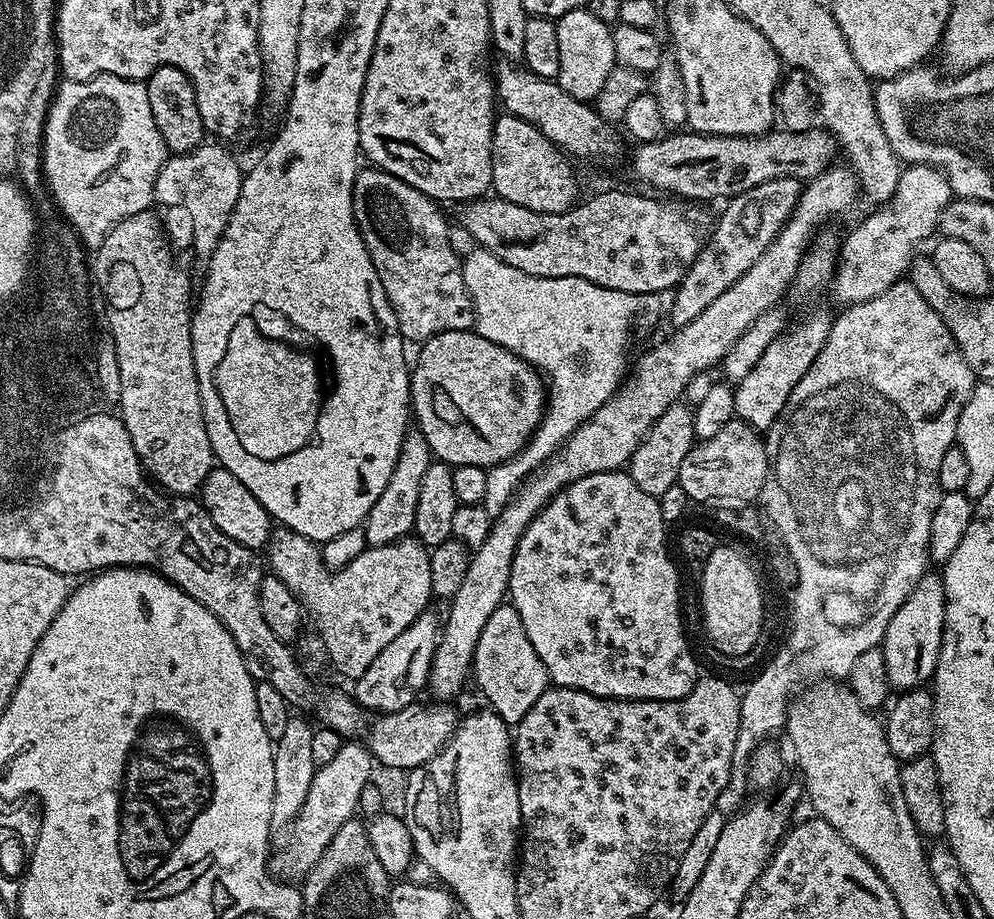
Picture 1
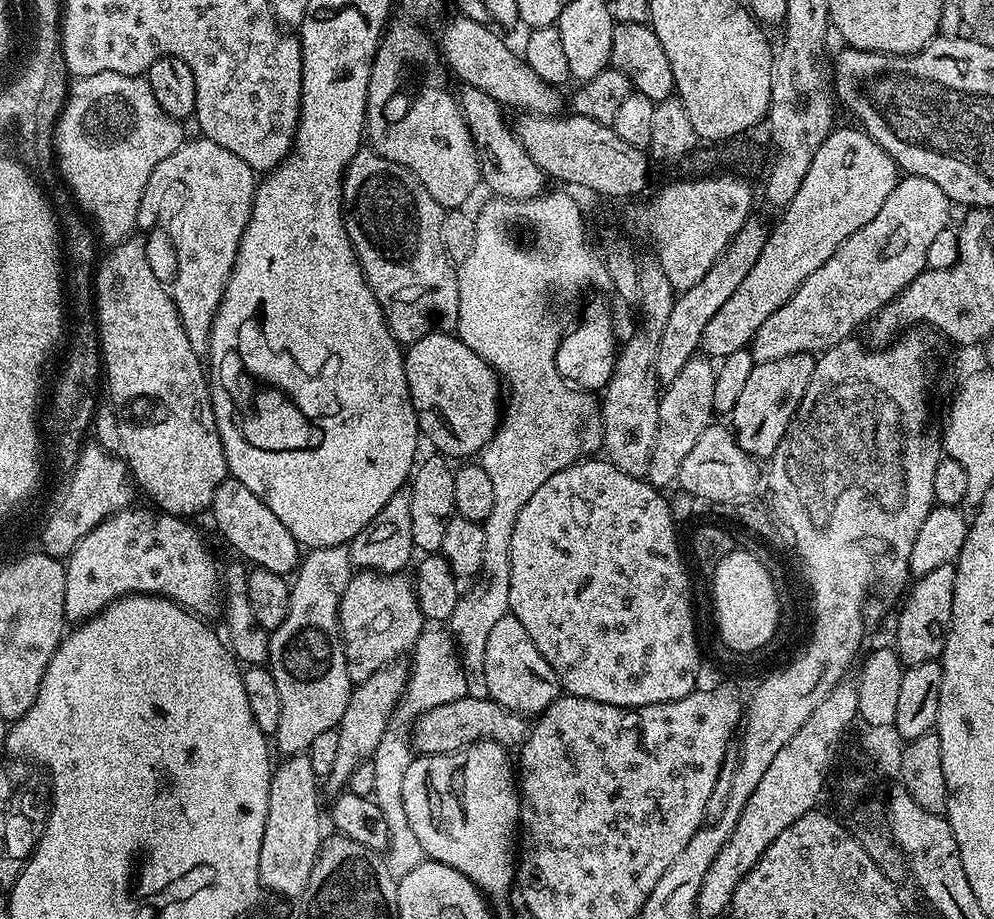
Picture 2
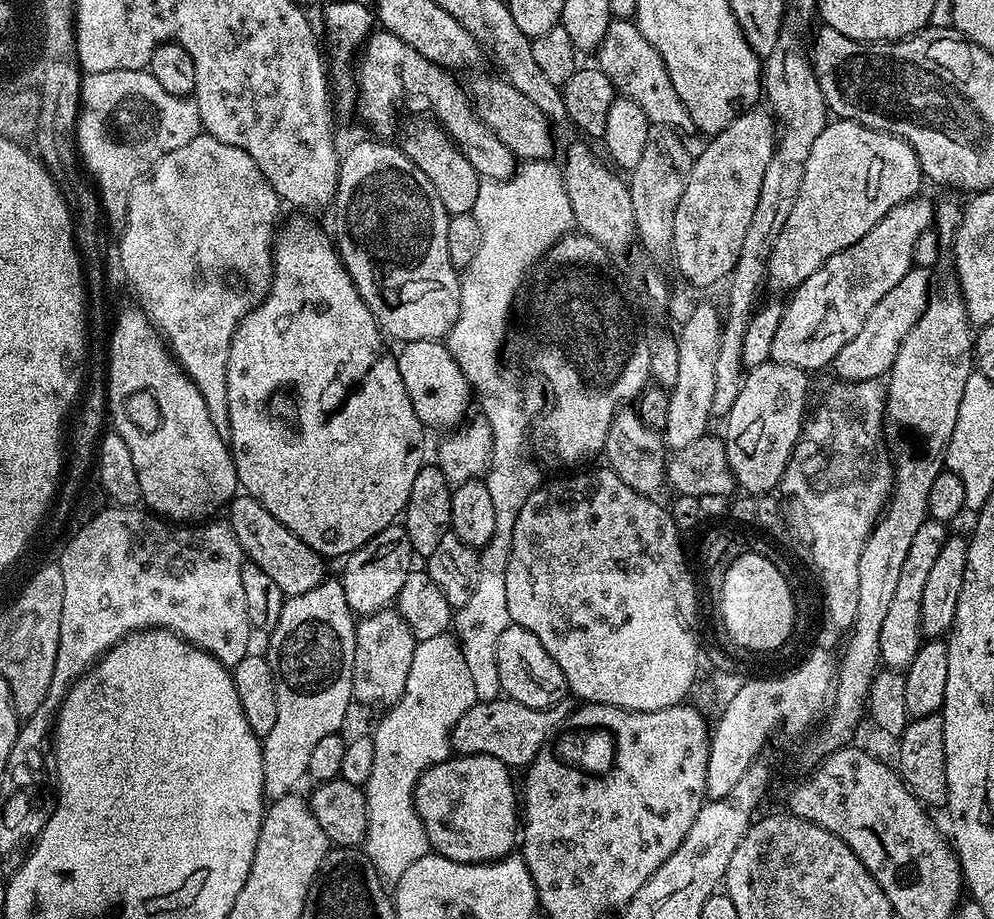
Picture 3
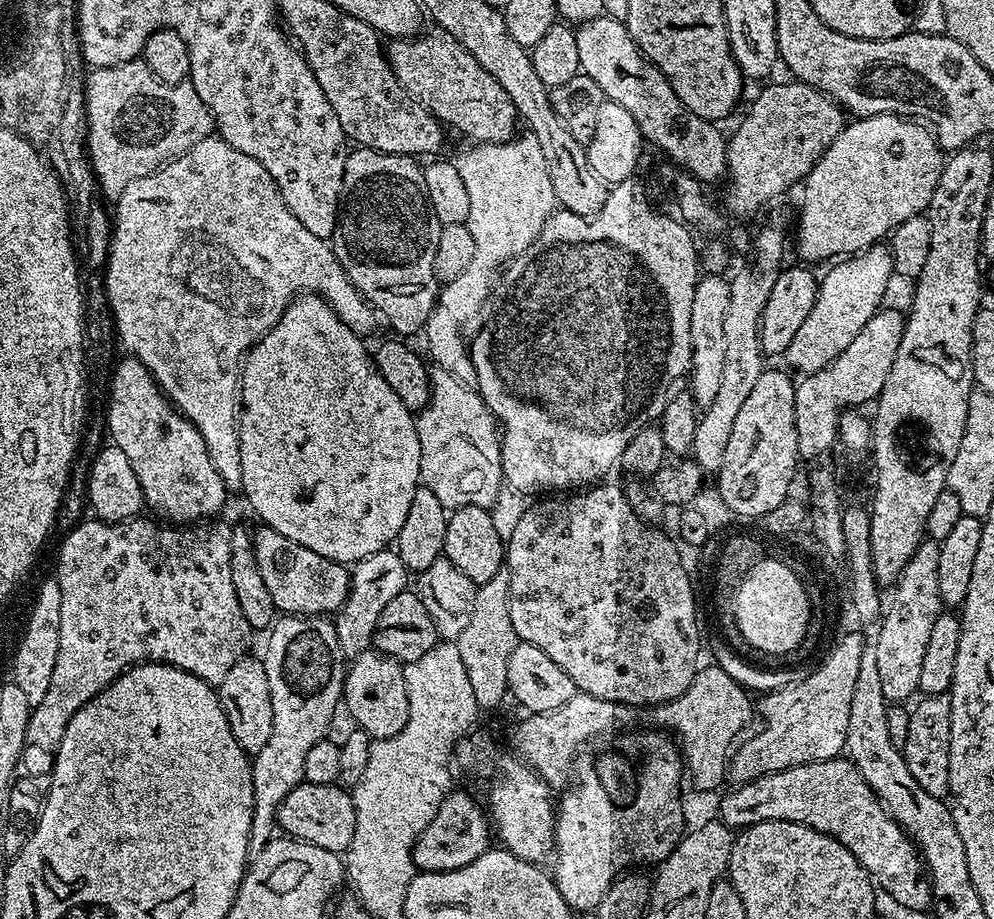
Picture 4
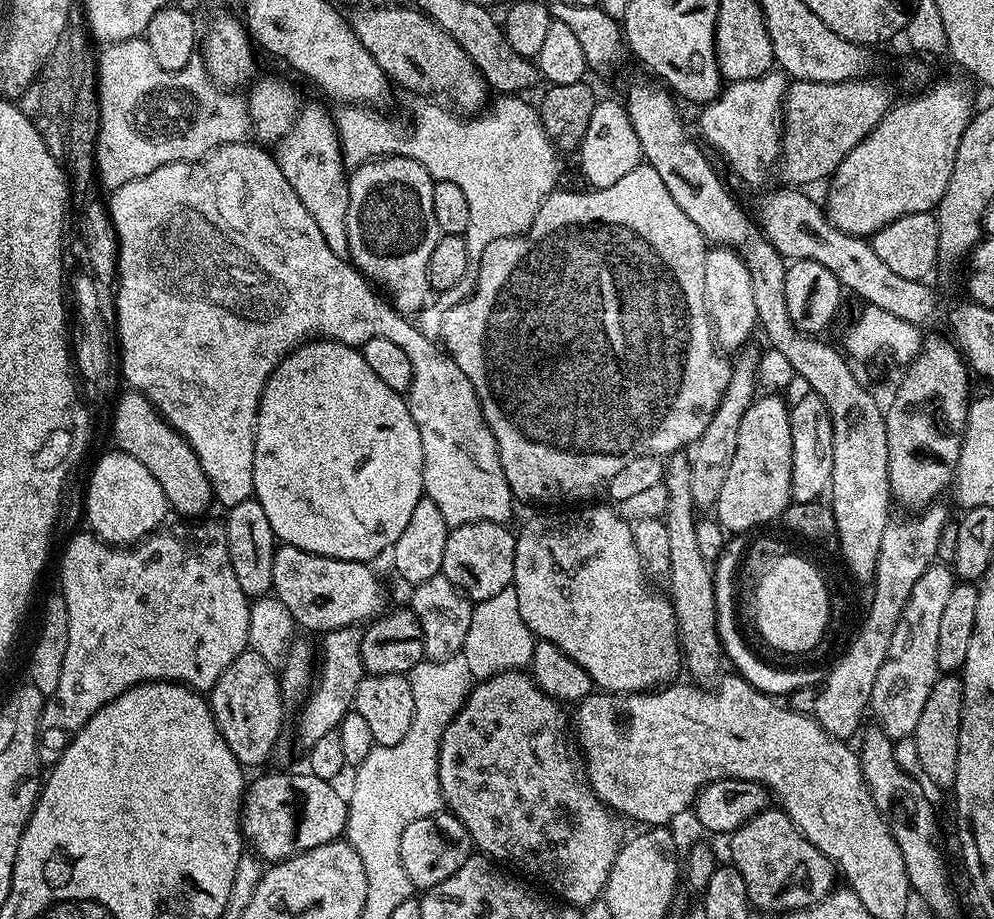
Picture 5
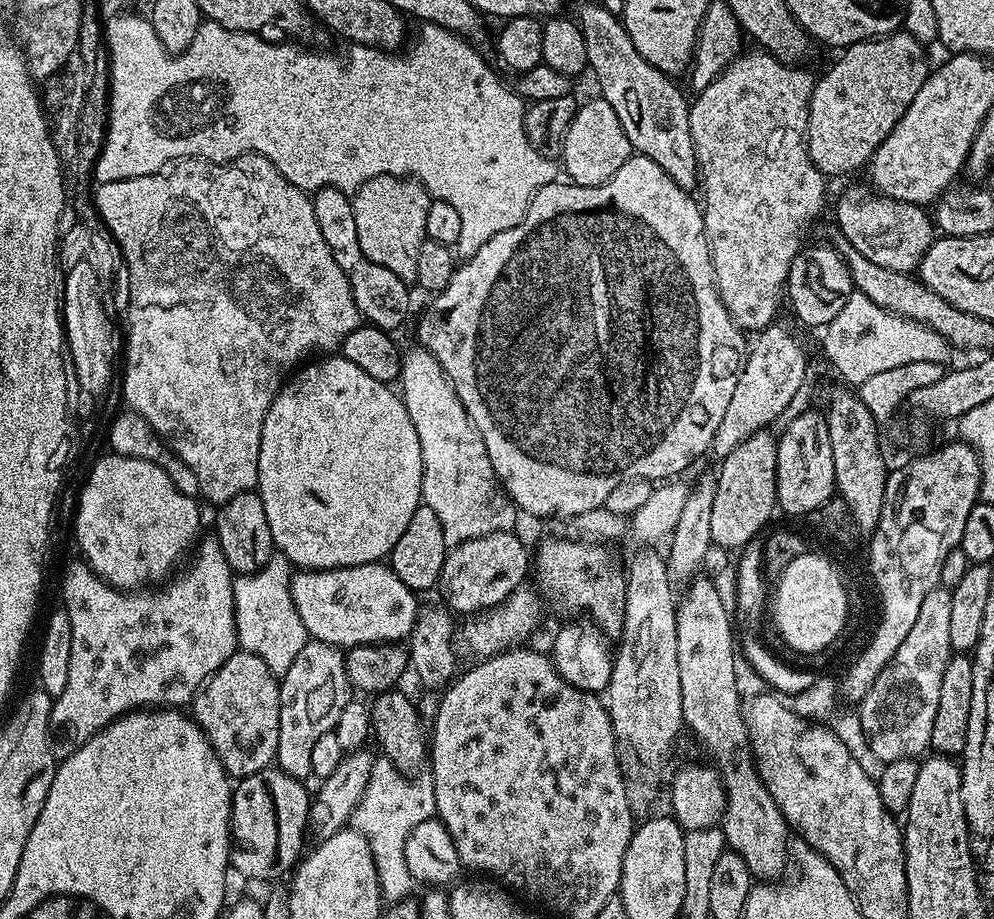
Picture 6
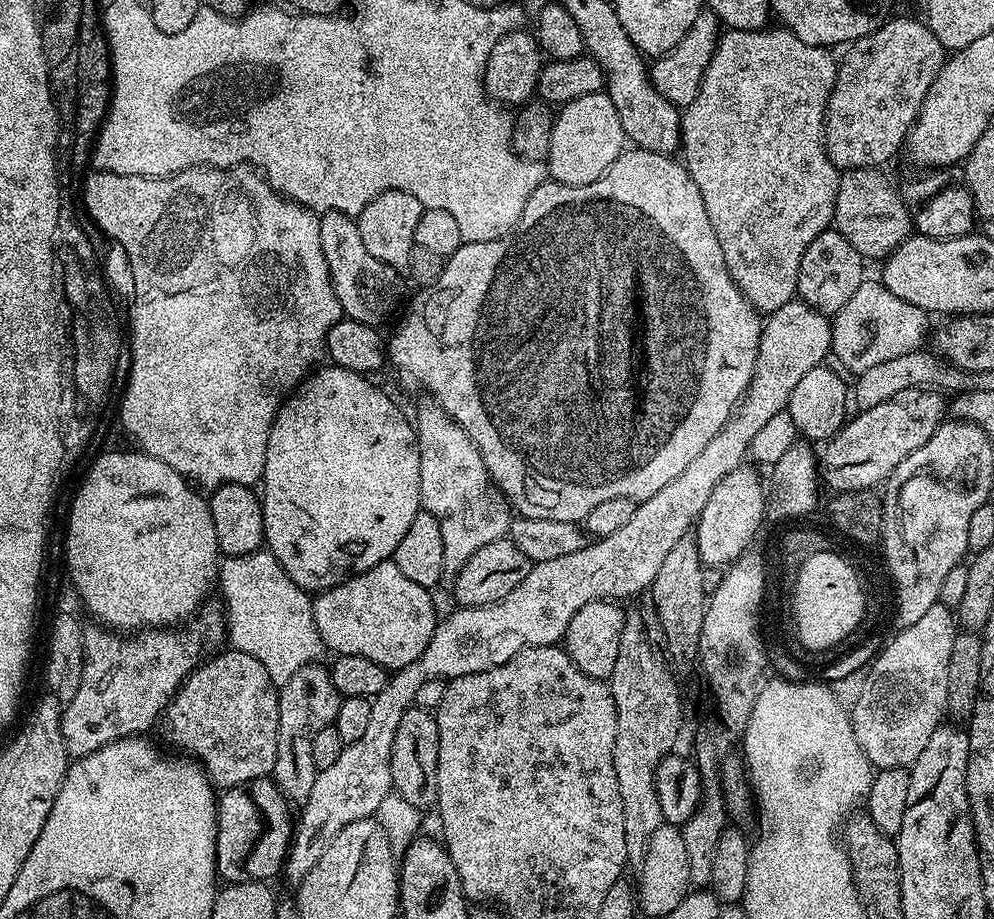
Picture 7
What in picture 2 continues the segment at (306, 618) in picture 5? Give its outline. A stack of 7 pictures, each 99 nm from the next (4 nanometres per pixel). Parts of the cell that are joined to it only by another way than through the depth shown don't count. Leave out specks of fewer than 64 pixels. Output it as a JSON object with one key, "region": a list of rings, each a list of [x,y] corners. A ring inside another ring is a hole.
{"region":[[[226,478],[221,482],[218,490],[214,490],[211,516],[213,522],[216,523],[217,530],[224,535],[225,542],[238,555],[245,556],[245,558],[240,558],[247,561],[249,565],[281,574],[295,573],[302,559],[301,545],[296,543],[290,530],[286,530],[286,526],[278,522],[274,510],[270,510],[270,506],[266,506],[266,502],[258,498],[258,494],[246,490],[242,482],[234,478]]]}

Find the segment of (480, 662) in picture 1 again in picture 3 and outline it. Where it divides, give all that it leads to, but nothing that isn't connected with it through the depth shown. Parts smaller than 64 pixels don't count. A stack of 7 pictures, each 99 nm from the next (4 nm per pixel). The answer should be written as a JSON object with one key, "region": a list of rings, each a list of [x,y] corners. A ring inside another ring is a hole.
{"region":[[[511,623],[506,630],[502,630],[502,638],[498,638],[496,661],[498,662],[500,691],[509,700],[531,708],[553,708],[555,704],[561,703],[569,695],[568,683],[562,670],[558,670],[558,662],[554,662],[554,658],[550,658],[550,654],[546,654],[546,646],[542,646],[542,642],[538,642],[538,638],[534,638],[534,634],[530,634],[530,630],[526,630],[522,626]]]}

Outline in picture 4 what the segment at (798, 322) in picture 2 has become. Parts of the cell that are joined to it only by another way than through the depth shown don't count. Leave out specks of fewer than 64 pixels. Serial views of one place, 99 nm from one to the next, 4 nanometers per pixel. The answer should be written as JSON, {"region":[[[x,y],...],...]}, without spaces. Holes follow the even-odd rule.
{"region":[[[877,242],[862,252],[837,259],[832,266],[833,268],[825,276],[819,277],[816,301],[812,303],[812,309],[806,314],[806,322],[798,326],[798,334],[794,334],[786,349],[786,357],[788,356],[789,362],[800,371],[800,374],[811,374],[822,370],[830,361],[838,358],[838,354],[842,354],[842,350],[846,350],[846,346],[854,342],[858,330],[862,330],[862,326],[870,322],[872,315],[880,311],[885,303],[884,291],[887,290],[892,276],[894,277],[894,253],[887,243]]]}

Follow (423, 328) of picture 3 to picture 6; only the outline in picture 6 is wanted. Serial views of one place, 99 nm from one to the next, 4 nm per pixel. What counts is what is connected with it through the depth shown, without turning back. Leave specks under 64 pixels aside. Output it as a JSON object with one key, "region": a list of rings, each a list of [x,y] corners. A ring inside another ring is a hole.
{"region":[[[406,176],[370,178],[351,197],[354,226],[358,226],[358,246],[370,262],[394,270],[405,282],[416,279],[418,250],[426,239],[426,214],[430,197],[423,184]]]}

